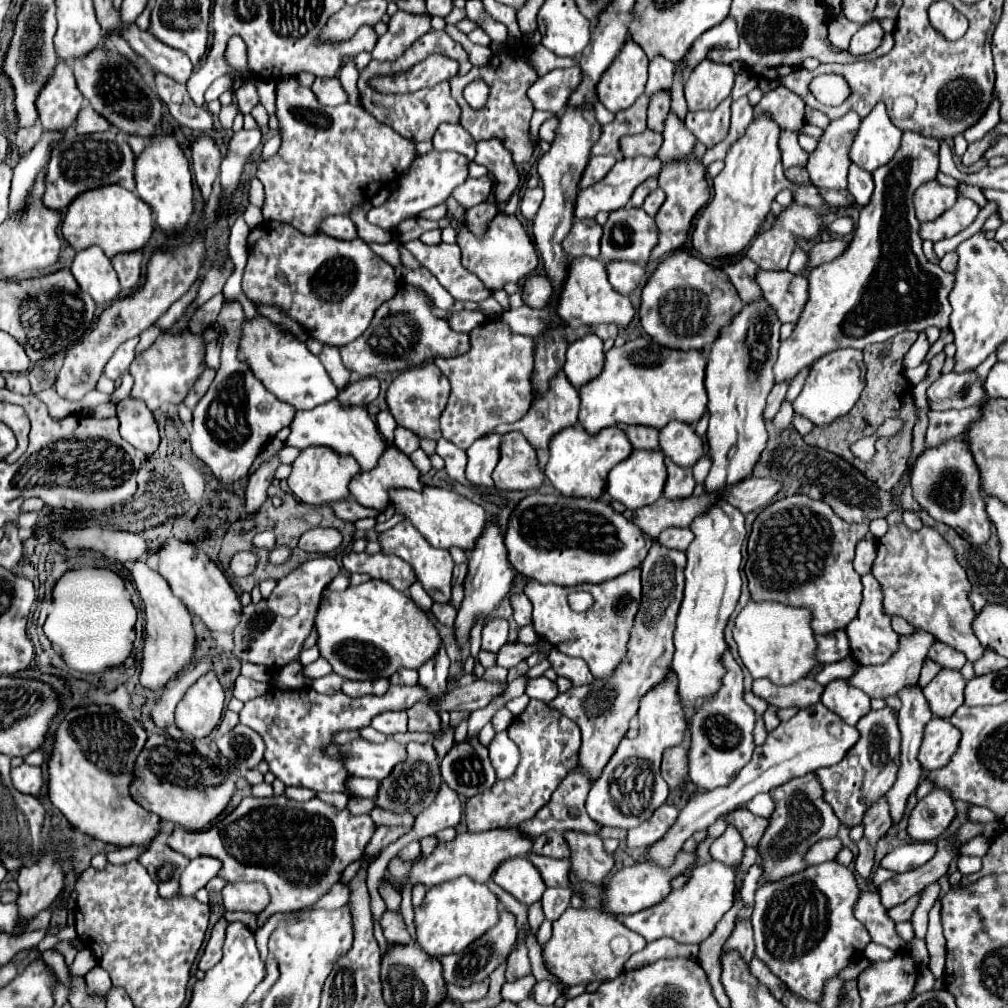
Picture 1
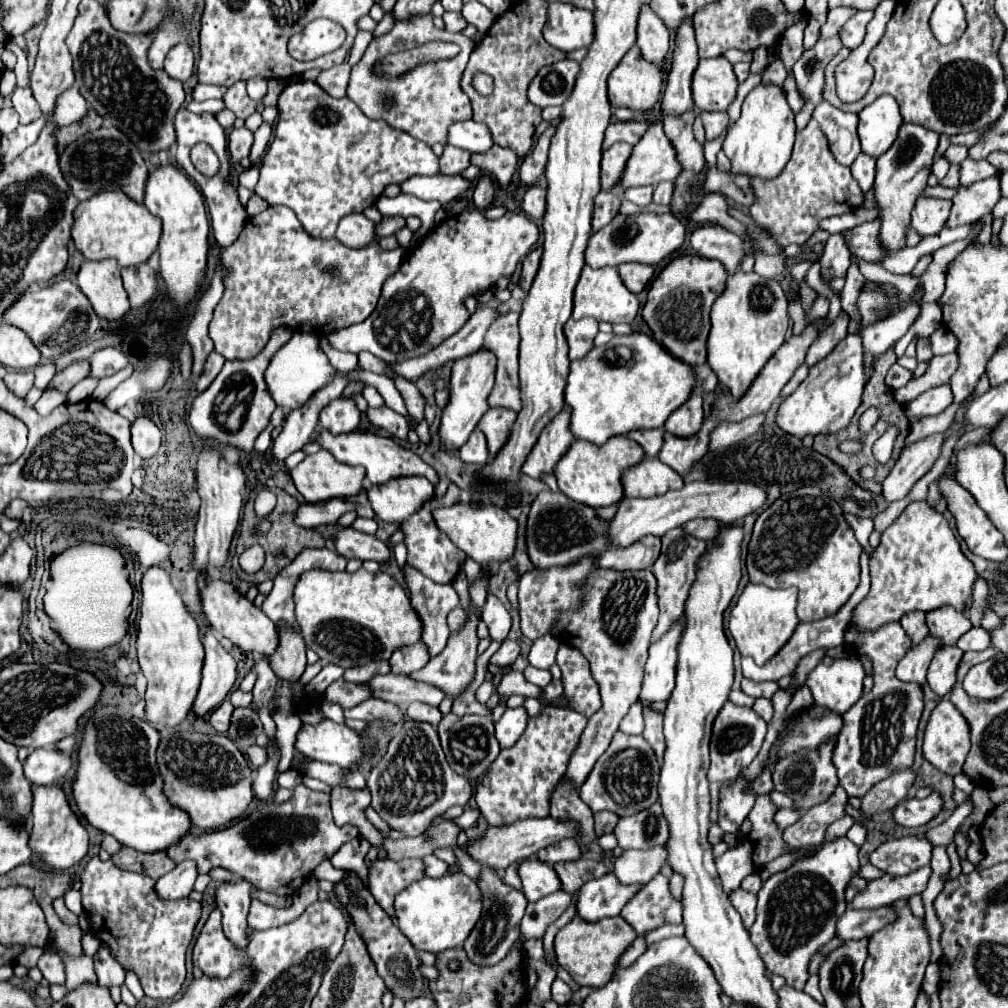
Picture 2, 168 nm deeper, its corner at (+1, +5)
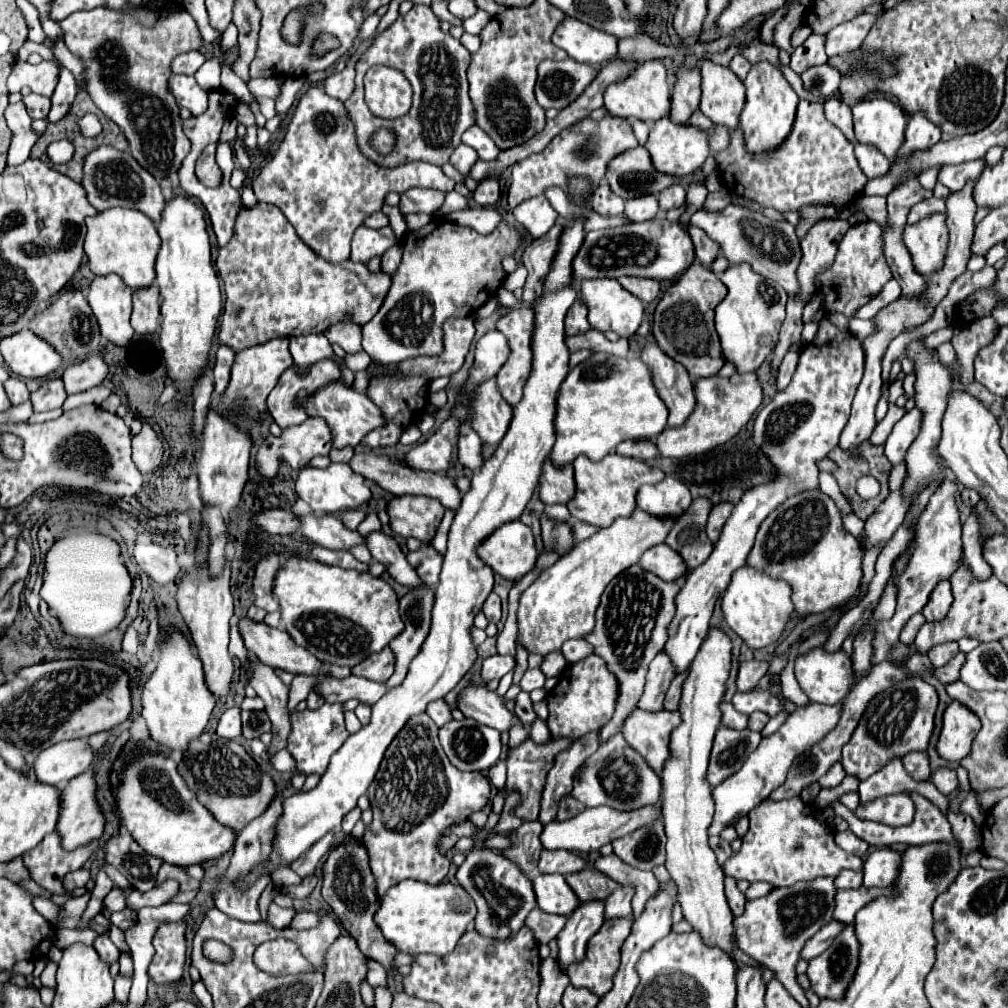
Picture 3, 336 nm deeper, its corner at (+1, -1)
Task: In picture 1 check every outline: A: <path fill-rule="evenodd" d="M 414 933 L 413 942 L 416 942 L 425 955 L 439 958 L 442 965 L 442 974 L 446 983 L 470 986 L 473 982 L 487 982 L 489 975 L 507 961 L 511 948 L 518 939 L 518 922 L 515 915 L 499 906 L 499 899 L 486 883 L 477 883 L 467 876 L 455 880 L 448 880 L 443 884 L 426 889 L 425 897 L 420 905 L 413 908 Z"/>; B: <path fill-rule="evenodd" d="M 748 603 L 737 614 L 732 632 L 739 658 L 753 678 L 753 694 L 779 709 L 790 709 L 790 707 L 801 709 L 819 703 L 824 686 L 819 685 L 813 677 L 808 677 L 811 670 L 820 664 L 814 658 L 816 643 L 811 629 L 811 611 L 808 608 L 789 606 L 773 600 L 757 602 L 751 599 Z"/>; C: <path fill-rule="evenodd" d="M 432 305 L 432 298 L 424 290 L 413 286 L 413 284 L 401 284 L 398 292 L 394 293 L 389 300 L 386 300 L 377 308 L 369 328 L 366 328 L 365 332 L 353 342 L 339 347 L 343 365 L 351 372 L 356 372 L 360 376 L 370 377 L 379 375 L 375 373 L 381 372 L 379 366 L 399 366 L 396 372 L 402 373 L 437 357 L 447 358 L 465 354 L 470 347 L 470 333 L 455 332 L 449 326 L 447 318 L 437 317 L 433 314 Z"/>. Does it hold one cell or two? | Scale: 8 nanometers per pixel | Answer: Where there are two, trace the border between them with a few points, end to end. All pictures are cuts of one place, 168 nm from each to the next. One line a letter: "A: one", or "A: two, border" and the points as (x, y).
A: two, border (501, 908), (496, 922), (463, 950), (445, 954), (439, 958)
B: two, border (807, 677), (802, 677), (787, 685), (775, 684), (764, 677), (753, 679)
C: one

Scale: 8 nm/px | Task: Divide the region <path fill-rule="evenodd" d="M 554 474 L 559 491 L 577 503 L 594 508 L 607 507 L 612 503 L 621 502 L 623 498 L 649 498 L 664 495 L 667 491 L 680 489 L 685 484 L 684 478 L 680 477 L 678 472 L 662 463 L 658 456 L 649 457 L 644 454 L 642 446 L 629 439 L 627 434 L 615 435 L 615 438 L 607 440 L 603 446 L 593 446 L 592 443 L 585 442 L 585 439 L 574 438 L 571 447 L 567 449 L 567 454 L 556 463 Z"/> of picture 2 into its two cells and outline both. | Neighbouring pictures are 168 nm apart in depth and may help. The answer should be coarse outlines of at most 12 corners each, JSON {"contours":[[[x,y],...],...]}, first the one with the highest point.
{"contours":[[[574,438],[555,465],[559,491],[594,508],[621,502],[642,446]],[[644,455],[622,474],[623,498],[677,490],[684,478]]]}

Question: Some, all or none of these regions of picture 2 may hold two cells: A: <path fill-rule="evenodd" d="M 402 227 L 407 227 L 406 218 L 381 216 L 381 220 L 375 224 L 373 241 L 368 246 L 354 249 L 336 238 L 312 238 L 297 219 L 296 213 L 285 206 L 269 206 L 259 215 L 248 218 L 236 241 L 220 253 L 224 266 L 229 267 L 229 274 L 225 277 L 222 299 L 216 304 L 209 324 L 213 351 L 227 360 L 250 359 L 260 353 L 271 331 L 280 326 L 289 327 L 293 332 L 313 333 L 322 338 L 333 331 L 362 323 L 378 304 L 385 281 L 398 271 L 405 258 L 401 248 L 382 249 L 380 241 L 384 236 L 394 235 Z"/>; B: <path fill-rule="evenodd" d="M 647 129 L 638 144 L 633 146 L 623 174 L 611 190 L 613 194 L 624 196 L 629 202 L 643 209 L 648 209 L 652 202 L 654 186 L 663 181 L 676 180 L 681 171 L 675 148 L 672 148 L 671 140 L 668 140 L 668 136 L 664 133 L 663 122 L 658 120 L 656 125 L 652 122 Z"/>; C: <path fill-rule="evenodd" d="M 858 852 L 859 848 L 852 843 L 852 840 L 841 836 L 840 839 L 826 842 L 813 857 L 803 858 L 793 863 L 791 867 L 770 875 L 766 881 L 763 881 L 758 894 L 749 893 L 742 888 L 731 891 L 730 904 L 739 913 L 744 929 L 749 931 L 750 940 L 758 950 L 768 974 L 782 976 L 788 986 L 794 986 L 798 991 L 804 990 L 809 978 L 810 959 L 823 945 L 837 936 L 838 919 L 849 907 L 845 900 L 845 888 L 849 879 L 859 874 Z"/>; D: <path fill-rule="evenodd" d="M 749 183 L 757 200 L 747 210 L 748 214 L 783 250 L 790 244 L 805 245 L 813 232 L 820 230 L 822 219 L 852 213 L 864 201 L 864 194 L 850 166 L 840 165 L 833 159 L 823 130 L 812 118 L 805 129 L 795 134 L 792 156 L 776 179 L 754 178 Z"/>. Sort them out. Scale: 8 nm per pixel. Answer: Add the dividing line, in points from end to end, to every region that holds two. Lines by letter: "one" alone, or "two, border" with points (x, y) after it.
A: one
B: two, border (653, 186), (633, 186), (628, 188), (623, 195)
C: two, border (757, 894), (755, 918), (748, 928), (749, 930)
D: one

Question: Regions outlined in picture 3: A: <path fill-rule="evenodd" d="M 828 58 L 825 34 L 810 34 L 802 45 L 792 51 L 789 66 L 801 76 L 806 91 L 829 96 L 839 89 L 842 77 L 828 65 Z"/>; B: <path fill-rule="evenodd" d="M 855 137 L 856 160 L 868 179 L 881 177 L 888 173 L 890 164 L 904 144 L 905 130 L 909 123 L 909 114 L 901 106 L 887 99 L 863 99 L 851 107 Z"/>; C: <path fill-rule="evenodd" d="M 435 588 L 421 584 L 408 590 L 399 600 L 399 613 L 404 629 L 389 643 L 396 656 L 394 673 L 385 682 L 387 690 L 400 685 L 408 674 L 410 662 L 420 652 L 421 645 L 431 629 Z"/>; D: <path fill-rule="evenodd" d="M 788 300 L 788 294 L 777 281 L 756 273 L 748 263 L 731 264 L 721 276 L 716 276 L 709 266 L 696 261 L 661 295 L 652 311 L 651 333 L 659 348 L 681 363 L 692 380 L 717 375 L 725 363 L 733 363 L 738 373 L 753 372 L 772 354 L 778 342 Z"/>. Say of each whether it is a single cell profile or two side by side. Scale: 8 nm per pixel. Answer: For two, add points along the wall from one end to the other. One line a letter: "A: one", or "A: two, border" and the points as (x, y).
A: two, border (827, 62), (811, 66), (800, 75)
B: two, border (855, 142), (874, 145), (890, 162)
C: one
D: two, border (719, 276), (727, 292), (715, 307), (714, 327), (719, 337), (722, 355), (727, 362)

